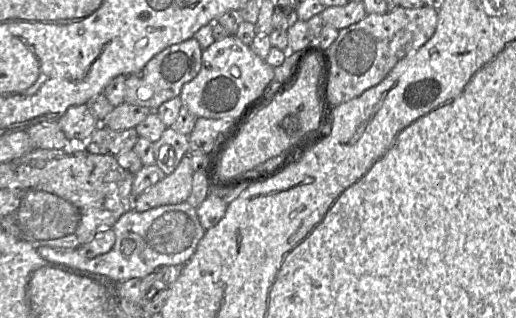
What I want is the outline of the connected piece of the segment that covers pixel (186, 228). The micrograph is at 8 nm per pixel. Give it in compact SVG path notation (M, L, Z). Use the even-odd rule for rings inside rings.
M186 201L154 207L144 212L131 209L117 220L112 229L115 234L113 247L107 253L94 258L83 257L78 249L40 246L37 251L49 264L64 265L69 268L104 275L117 283L131 278L144 278L158 267L185 265L205 234L205 229L198 219L196 208ZM124 240L134 242L134 250L128 256L124 255L121 250L121 244Z

